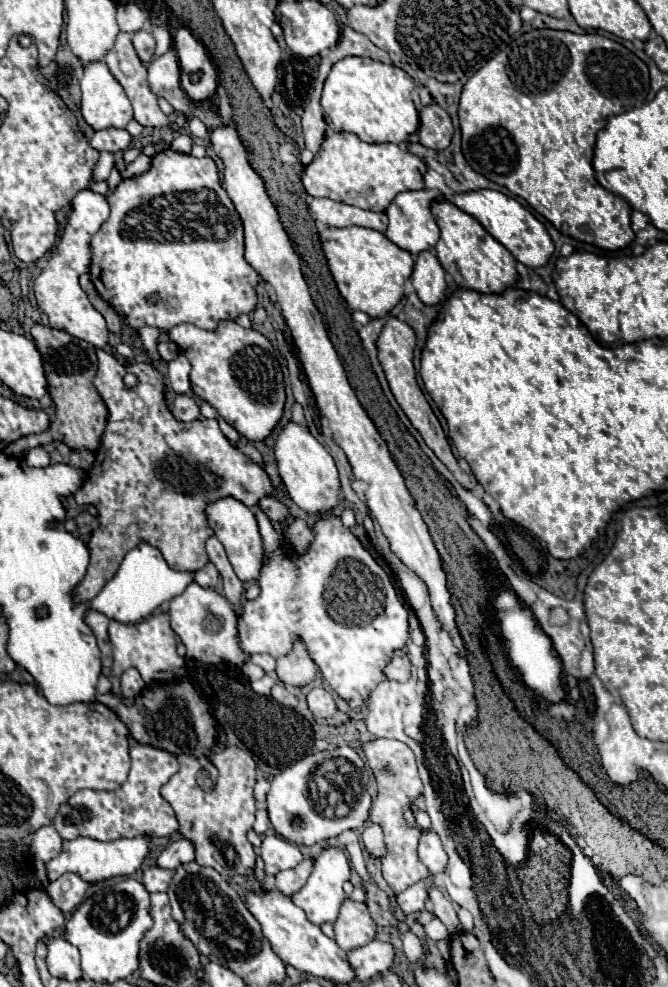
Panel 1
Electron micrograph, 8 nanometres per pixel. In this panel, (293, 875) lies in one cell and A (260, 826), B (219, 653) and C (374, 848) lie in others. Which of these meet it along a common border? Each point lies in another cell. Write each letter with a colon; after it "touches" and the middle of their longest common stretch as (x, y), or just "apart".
A: apart
B: apart
C: apart

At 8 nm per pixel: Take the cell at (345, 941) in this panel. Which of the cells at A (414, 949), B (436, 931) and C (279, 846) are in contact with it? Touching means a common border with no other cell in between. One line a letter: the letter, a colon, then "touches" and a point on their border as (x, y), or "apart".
A: apart
B: apart
C: apart

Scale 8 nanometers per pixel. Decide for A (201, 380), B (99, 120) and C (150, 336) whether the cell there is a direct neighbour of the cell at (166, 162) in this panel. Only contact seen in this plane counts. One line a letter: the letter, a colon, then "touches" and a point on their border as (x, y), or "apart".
A: touches (201, 327)
B: apart
C: touches (153, 326)

